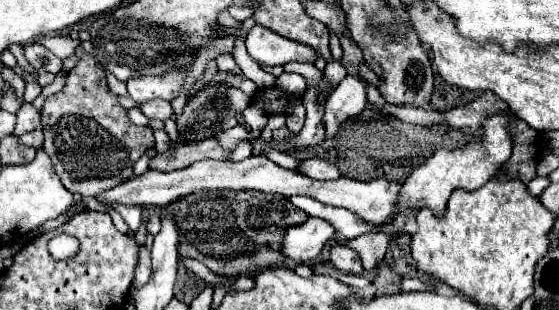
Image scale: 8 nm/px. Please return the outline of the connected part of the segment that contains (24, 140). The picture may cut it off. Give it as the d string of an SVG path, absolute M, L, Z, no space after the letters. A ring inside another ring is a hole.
M30 131L22 137L18 137L18 143L20 145L28 145L28 147L34 147L34 149L40 149L42 147L42 131Z

